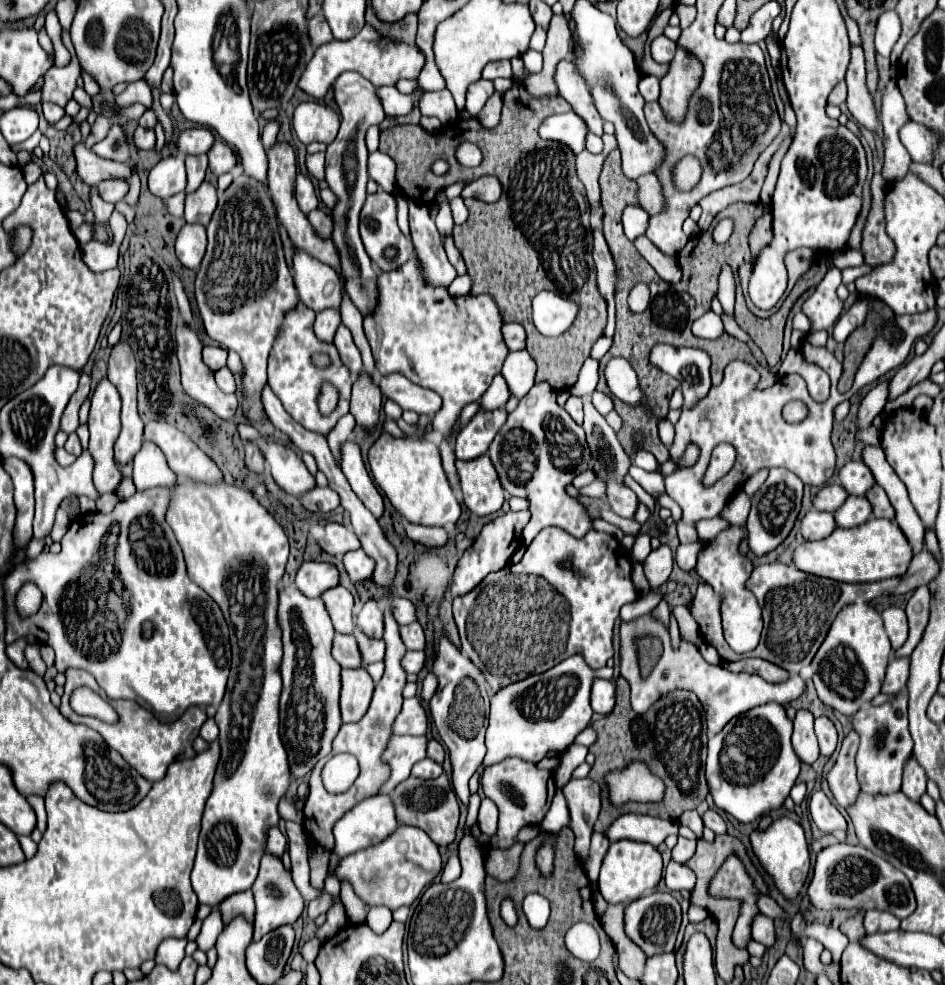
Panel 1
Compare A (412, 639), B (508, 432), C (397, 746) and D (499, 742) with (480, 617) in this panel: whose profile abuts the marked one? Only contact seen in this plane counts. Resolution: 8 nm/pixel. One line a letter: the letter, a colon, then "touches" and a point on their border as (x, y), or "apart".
A: apart
B: touches (562, 530)
C: apart
D: touches (547, 670)

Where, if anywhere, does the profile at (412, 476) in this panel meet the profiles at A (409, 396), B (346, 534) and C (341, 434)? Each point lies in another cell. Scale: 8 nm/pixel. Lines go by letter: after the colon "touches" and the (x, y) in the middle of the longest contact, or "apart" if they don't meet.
A: apart
B: apart
C: apart

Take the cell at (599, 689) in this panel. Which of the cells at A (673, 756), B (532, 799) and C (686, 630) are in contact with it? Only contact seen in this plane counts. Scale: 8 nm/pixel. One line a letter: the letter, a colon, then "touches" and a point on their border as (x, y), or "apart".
A: touches (615, 701)
B: apart
C: apart

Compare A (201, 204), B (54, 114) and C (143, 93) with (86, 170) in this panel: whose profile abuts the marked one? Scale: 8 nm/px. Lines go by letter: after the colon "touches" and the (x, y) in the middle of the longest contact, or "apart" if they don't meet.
A: apart
B: apart
C: apart

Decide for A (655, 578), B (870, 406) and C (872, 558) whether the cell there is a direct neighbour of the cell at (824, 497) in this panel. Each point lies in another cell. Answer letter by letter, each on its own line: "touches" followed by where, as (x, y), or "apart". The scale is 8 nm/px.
A: apart
B: apart
C: apart

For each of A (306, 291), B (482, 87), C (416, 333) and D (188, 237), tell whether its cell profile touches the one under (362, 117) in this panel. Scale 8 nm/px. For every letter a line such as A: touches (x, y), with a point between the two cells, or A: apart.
A: touches (342, 280)
B: apart
C: touches (378, 297)
D: apart

